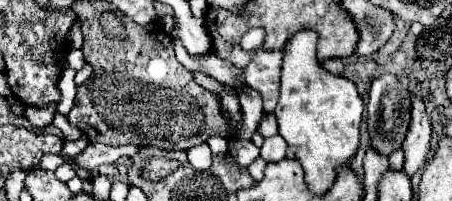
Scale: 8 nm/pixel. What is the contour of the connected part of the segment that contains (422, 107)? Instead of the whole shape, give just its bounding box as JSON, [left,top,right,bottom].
[402,94,432,176]

